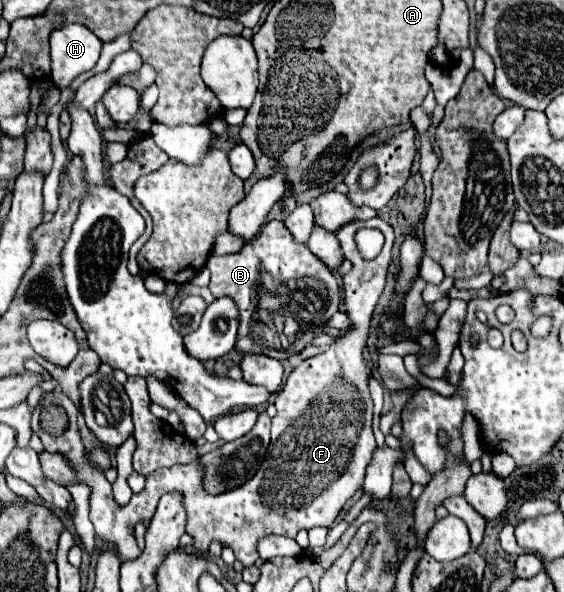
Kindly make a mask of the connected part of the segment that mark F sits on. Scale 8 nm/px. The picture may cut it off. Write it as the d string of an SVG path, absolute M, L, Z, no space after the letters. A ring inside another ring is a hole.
M355 221L349 223L345 227L341 227L337 231L337 239L339 245L343 249L345 259L349 259L353 263L353 269L343 277L343 295L345 295L345 307L347 307L347 315L353 321L353 327L347 331L345 337L339 337L337 343L333 343L329 347L329 351L303 361L297 369L291 371L287 383L283 385L283 389L277 393L275 399L275 407L277 407L277 415L273 417L273 427L271 427L271 445L269 445L269 455L265 457L265 463L257 469L257 475L253 475L251 481L245 481L241 487L235 487L233 491L225 491L221 495L209 495L203 489L203 471L201 471L201 463L193 461L189 465L175 465L171 469L157 469L153 473L147 475L147 485L139 495L133 495L133 499L127 505L117 505L113 501L111 495L111 485L109 481L103 477L101 471L97 471L97 467L93 467L93 463L89 461L87 453L85 453L85 445L81 441L79 435L79 425L77 425L77 417L79 417L79 409L77 405L63 393L63 391L55 391L49 399L53 403L61 403L67 405L67 415L69 415L69 427L63 435L53 437L47 431L43 431L37 425L37 411L35 415L35 427L37 427L37 435L41 437L45 451L49 453L61 453L71 469L77 473L77 481L83 485L91 487L91 495L89 495L89 519L95 525L95 533L97 537L101 537L103 541L109 541L113 545L117 545L119 557L125 563L125 559L137 559L141 554L139 545L135 541L133 535L133 527L141 521L145 525L149 525L153 513L155 513L155 505L159 503L163 493L181 493L185 497L185 509L187 509L187 533L191 537L195 537L195 547L199 551L209 551L209 543L213 539L217 539L221 545L231 547L235 551L235 557L247 567L253 565L259 555L257 555L257 539L265 537L265 535L287 535L291 539L295 539L295 535L301 529L311 529L311 527L331 527L333 521L337 519L337 515L341 513L343 505L347 499L351 499L355 495L355 491L363 485L365 479L365 467L371 461L371 453L377 447L375 445L375 437L373 437L373 429L371 429L371 421L373 421L373 401L369 397L369 377L371 377L371 365L373 361L369 359L369 363L365 363L363 359L363 349L367 347L367 333L369 333L369 323L371 323L371 315L373 309L383 293L386 284L387 269L389 269L389 261L391 261L391 247L393 247L393 229L389 223L385 221ZM363 227L375 227L385 235L385 243L381 253L371 259L365 261L355 245L355 233Z

